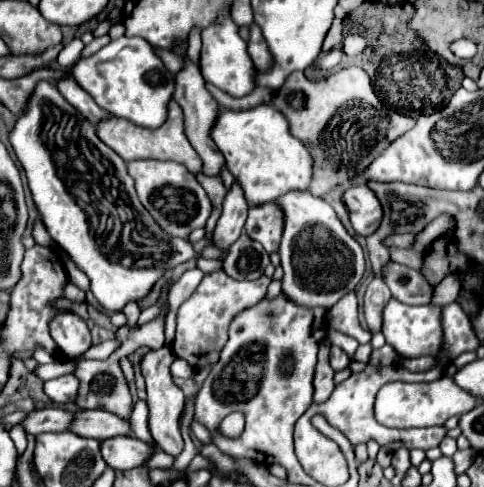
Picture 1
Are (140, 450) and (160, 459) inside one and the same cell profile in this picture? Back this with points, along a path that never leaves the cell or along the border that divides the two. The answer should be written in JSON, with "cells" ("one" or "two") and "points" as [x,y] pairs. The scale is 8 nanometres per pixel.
{"cells":"two","points":[[145,465],[145,463],[156,453],[158,449]]}

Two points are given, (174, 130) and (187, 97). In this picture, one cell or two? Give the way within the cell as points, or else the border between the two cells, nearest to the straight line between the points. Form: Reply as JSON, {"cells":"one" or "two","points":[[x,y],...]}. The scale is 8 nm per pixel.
{"cells":"two","points":[[173,100],[180,104],[184,112],[186,137],[192,144],[192,147],[196,148],[198,155],[200,155],[203,161],[203,173]]}

